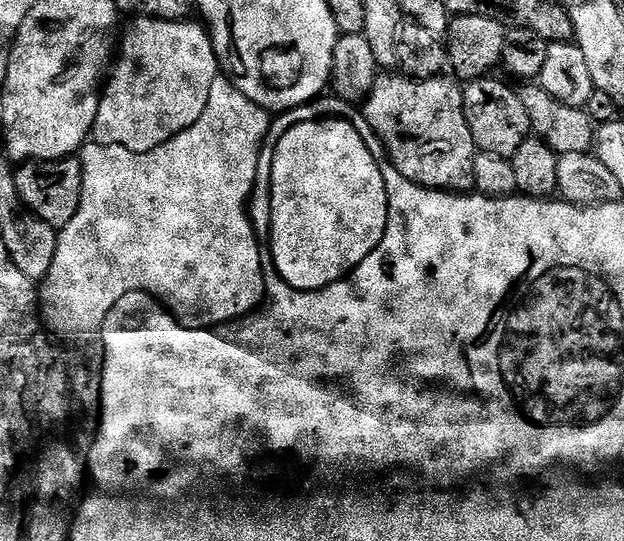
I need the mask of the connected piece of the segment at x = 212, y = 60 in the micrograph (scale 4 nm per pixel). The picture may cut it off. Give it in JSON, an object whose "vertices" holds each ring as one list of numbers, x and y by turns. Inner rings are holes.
{"vertices":[[164,22,159,26,152,26,156,28,132,28,124,36,124,41,120,44,120,57,111,65,110,71,106,76,106,83,103,85,102,91,98,96,98,103,96,106,96,117,92,119,92,130,90,133,91,139,97,144,109,144,110,146,118,146,125,148,131,152,149,152,158,146,162,146,165,141,169,140,171,136,176,136,182,129,189,128,195,122,197,115,202,107,202,97,207,93,208,88,212,85,213,80,217,79,218,61,214,51,213,41,210,39,209,33,204,32,200,28,195,28,192,22]]}

